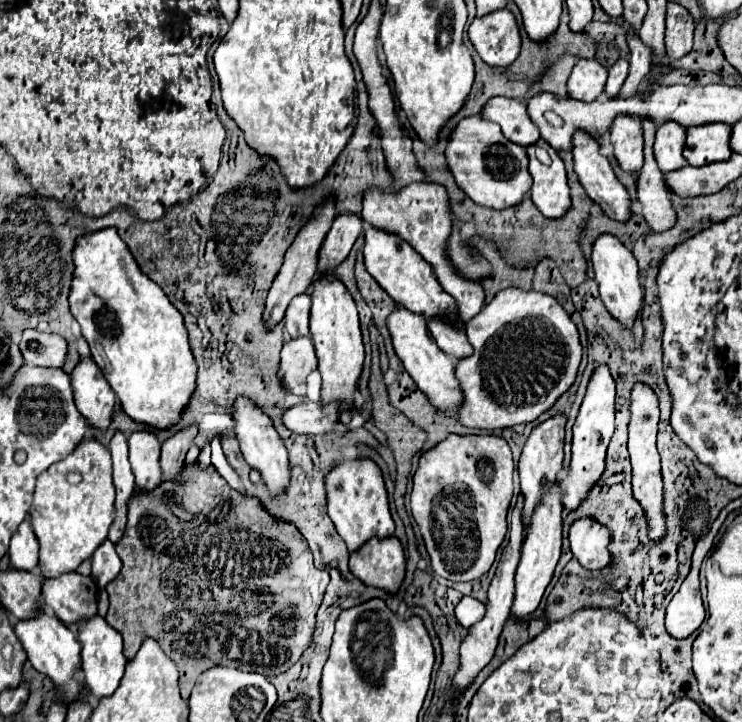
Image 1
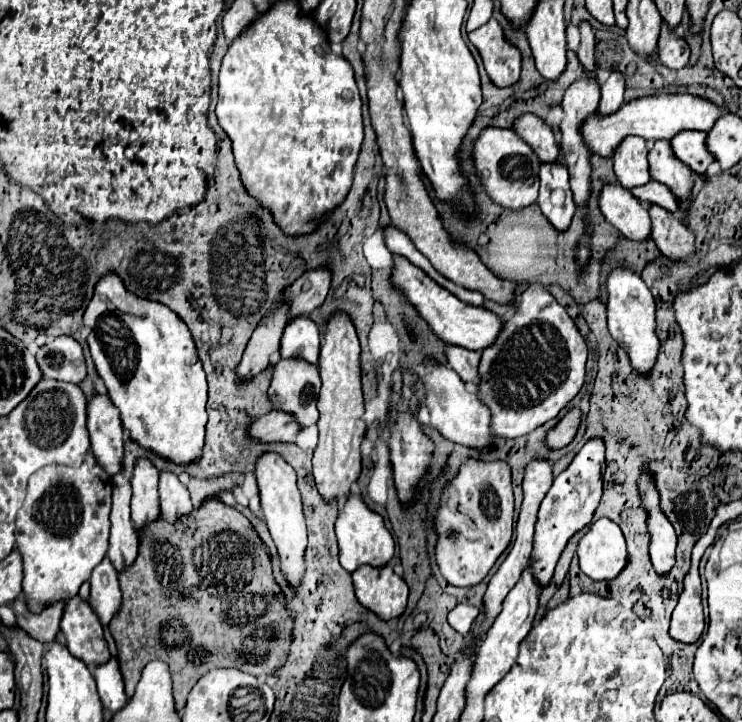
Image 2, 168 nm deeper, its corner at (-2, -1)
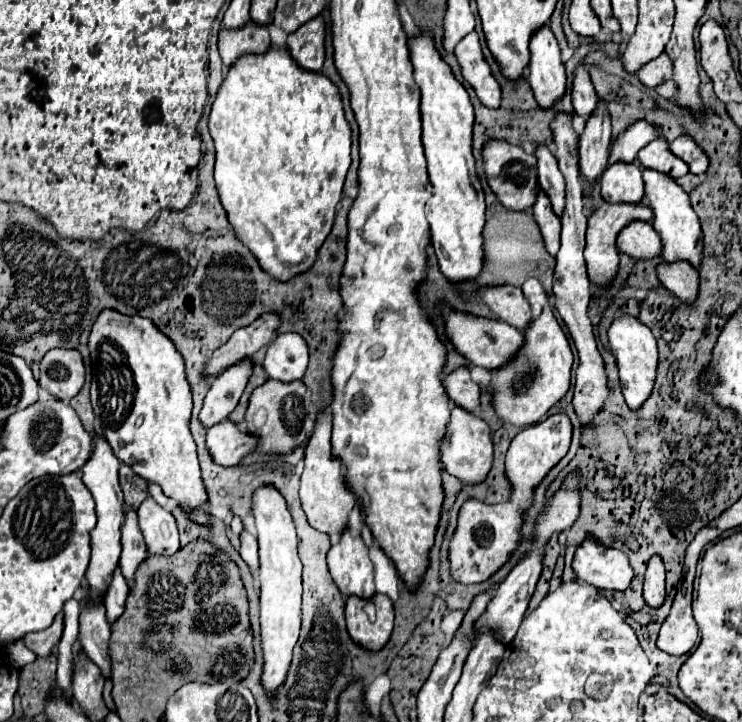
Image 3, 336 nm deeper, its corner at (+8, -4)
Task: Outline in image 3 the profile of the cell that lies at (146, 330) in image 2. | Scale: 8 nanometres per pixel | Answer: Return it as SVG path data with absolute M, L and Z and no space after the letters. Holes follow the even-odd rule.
M104 308L88 336L88 350L92 358L92 406L94 414L102 418L102 432L110 442L114 454L128 464L140 478L158 482L166 496L182 504L194 522L208 524L208 514L202 504L206 502L206 490L200 478L196 444L190 432L192 416L192 390L186 380L186 368L182 354L174 348L172 340L160 332L160 328L142 316L122 316L120 312Z

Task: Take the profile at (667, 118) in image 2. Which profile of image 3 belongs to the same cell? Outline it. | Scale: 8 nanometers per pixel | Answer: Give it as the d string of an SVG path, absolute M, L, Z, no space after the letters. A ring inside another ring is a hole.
M638 120L634 124L630 124L624 132L618 134L618 138L612 142L610 148L610 164L618 162L618 160L626 160L626 162L634 162L640 148L644 148L646 144L650 144L650 140L658 138L658 128L656 124L648 122L648 120Z

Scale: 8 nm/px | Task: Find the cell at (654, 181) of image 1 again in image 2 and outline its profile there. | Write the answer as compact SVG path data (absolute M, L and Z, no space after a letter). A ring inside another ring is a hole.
M658 205L650 207L652 217L652 239L660 253L670 261L688 261L696 255L696 237L680 223L674 213L660 209Z

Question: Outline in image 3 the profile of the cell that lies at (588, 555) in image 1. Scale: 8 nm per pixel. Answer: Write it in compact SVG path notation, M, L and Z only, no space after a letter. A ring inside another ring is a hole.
M588 536L578 546L572 568L578 580L584 580L596 588L626 590L632 580L628 558L614 548L602 548L602 544L594 540L594 536Z

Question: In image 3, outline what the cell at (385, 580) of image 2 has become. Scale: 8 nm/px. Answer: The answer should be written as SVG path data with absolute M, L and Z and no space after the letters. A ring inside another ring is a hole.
M374 594L372 602L376 606L374 622L370 622L368 614L364 612L364 600L358 596L348 596L346 598L346 624L356 644L370 650L380 650L392 634L394 604L384 594Z

